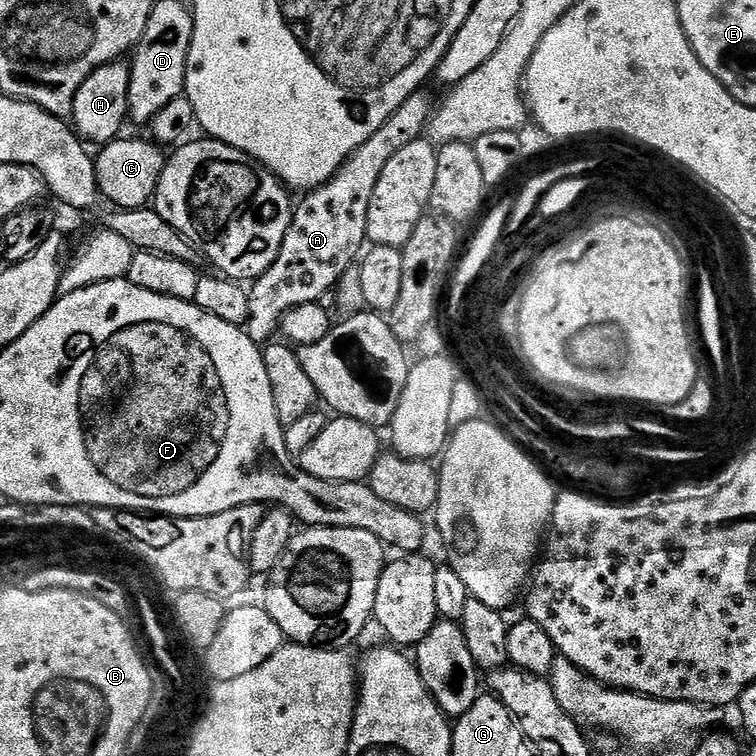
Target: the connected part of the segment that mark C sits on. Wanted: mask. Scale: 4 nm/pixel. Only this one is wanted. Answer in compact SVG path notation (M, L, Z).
M148 138L124 139L111 140L95 153L94 163L100 194L105 201L113 200L116 208L147 208L153 203L156 187L162 178L166 152L161 145Z

